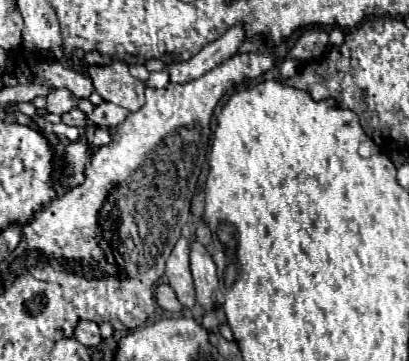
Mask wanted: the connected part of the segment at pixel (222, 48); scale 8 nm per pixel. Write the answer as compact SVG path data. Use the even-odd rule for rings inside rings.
M241 24L229 28L221 38L217 38L215 42L209 42L191 60L171 64L171 82L181 82L183 84L183 82L199 78L201 74L209 72L217 64L229 60L229 56L233 56L241 48L243 40L245 40L245 28Z

